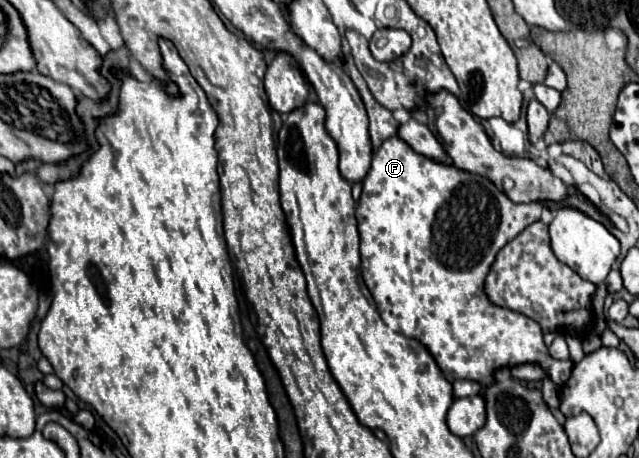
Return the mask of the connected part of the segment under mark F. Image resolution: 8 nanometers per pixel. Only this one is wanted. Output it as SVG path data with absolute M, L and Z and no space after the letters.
M399 137L385 139L375 151L355 211L361 237L361 275L383 321L399 333L423 343L447 381L467 379L485 387L493 383L497 369L511 369L523 363L539 365L559 387L569 379L573 363L557 361L549 355L543 343L543 331L535 321L515 311L495 307L487 295L483 295L483 279L497 251L515 239L523 227L541 219L541 209L541 203L513 203L491 181L451 165L435 163L411 151Z

